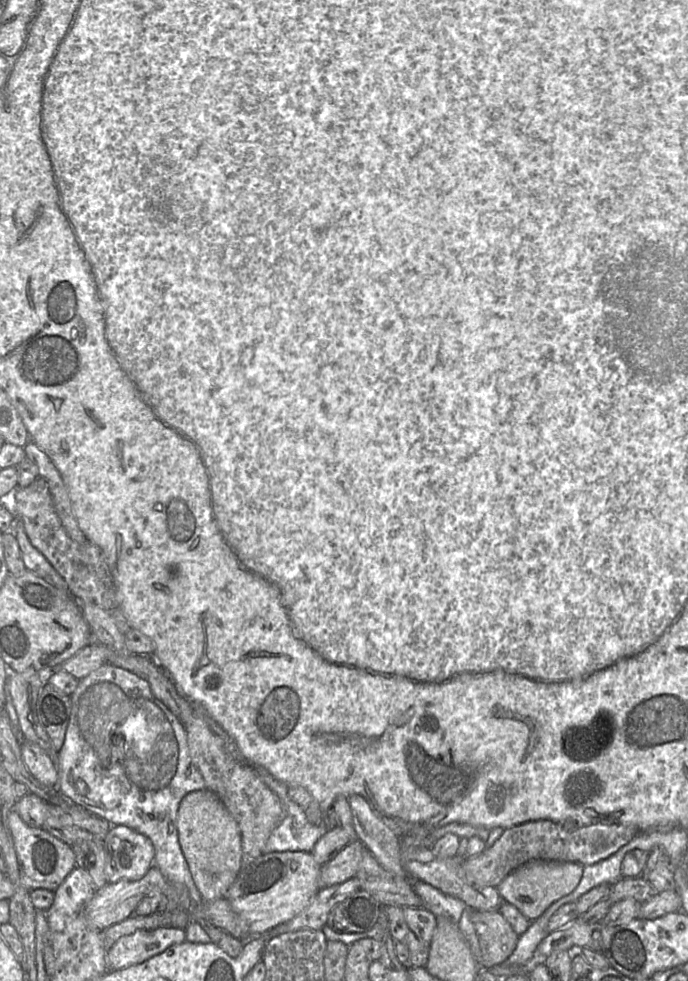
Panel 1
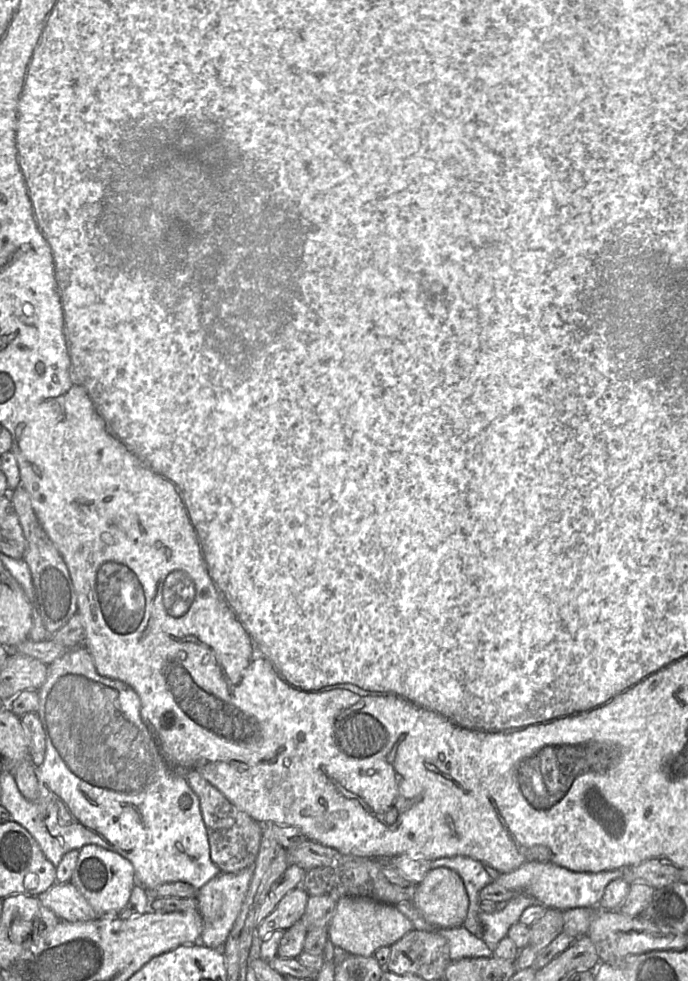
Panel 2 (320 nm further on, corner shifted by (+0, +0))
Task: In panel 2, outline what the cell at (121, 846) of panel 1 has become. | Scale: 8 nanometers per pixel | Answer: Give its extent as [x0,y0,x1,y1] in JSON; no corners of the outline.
[69,844,136,916]

